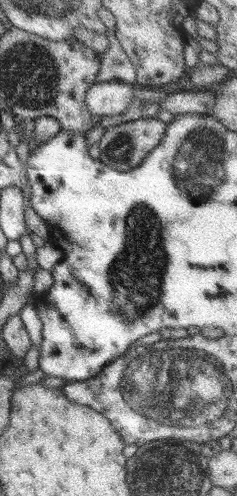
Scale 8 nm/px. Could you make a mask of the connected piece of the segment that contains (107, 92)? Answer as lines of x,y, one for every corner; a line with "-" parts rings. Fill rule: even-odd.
116,81
95,82
85,96
92,115
101,117
120,114
133,100
133,84

